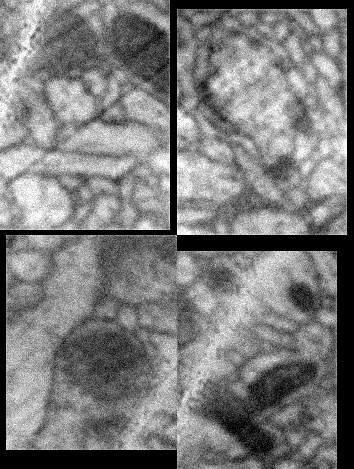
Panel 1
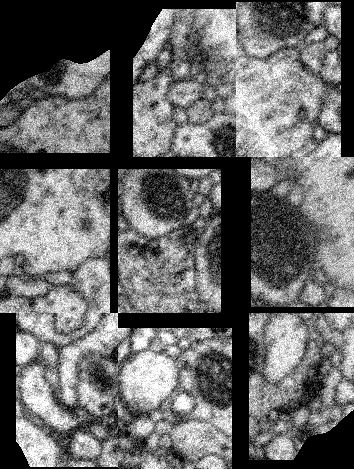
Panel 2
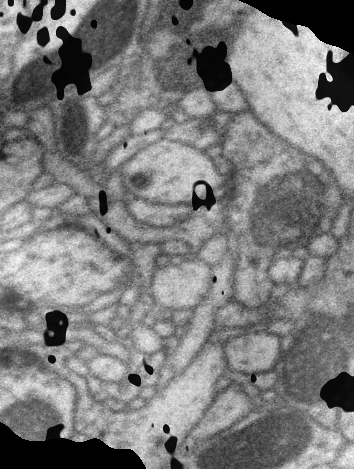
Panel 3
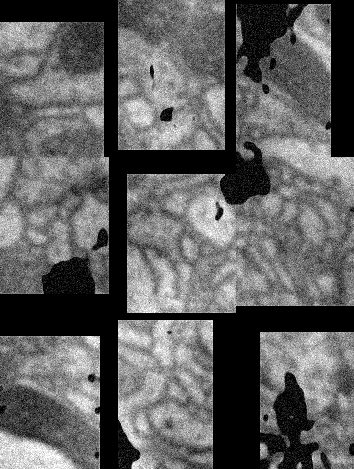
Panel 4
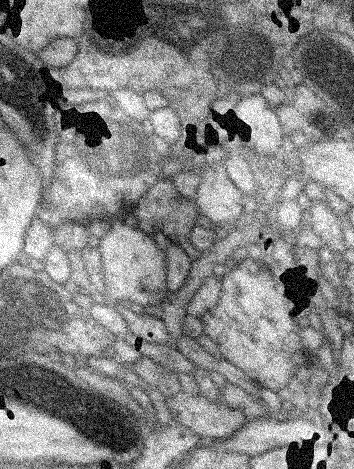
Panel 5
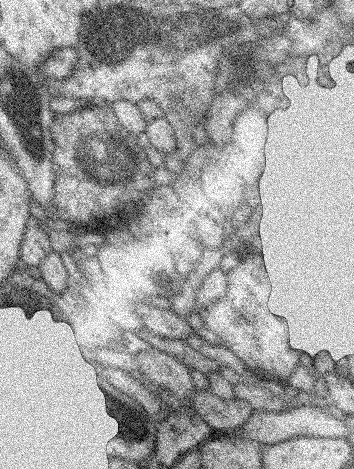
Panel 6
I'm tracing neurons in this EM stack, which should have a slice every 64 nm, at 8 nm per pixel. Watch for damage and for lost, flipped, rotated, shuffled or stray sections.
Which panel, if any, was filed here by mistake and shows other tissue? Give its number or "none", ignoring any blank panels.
2

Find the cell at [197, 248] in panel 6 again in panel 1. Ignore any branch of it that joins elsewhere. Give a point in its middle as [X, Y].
[331, 274]

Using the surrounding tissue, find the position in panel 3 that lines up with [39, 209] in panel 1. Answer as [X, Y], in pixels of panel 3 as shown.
[170, 278]

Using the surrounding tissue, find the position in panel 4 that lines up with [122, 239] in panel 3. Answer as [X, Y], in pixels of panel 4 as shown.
[197, 296]

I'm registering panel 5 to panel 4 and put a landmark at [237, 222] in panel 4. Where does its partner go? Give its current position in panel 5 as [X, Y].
[253, 234]

